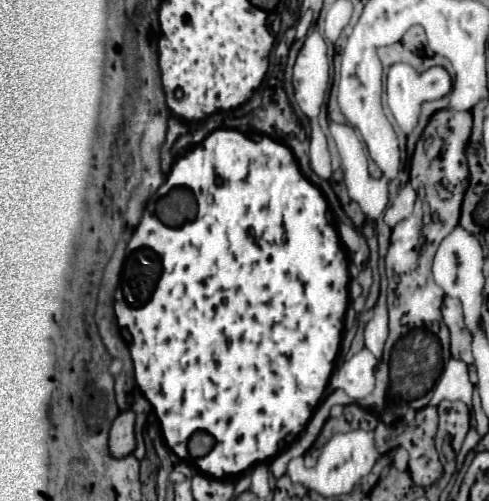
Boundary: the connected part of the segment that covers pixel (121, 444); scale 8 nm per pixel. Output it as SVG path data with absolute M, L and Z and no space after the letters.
M121 412L109 432L109 452L113 458L125 458L135 450L135 436L133 436L133 424L135 414L133 412Z

